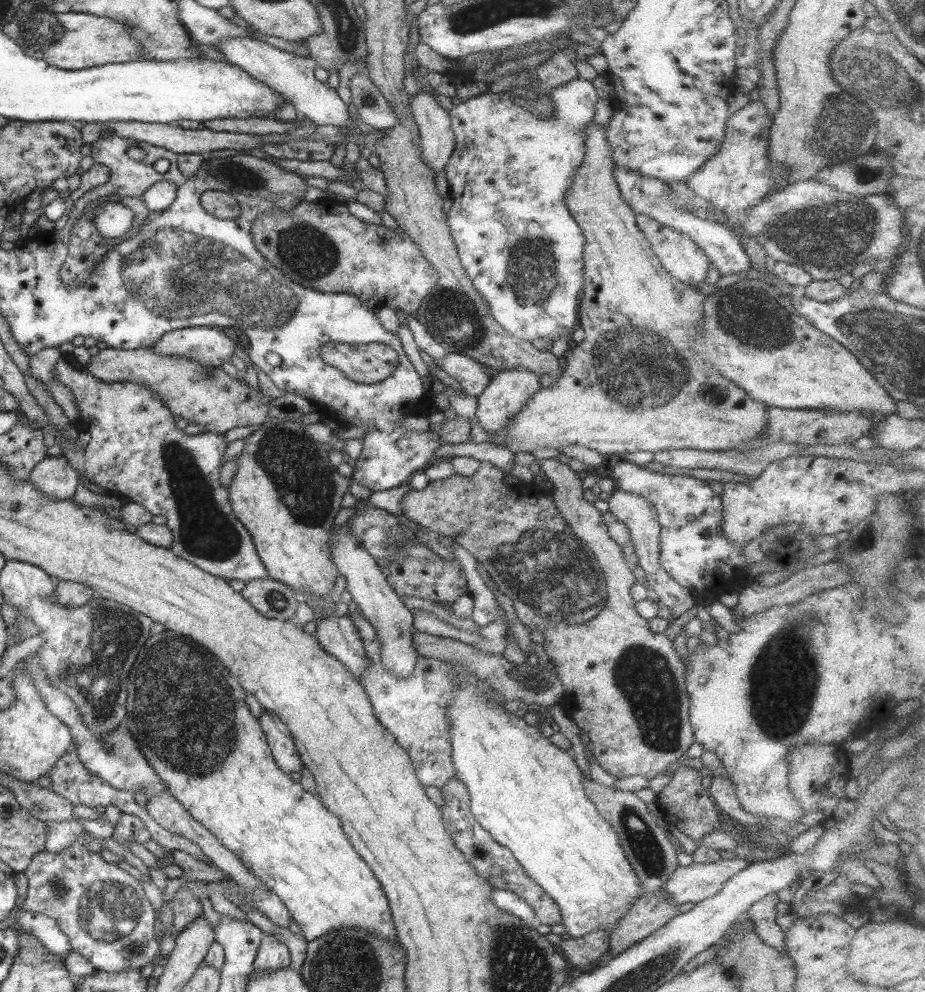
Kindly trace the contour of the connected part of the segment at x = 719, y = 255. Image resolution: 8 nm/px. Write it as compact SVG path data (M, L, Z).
M615 166L613 175L620 189L621 197L632 206L634 212L645 214L660 222L660 224L687 234L706 253L706 257L714 264L721 276L750 270L751 261L746 254L746 248L742 246L739 237L735 235L734 231L712 220L704 219L692 211L684 212L673 206L671 200L669 200L669 192L672 191L672 185L624 167Z

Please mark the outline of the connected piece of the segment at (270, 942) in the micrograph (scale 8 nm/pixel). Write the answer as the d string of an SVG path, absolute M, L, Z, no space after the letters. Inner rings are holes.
M264 934L253 964L255 972L280 970L291 964L291 954L286 944L275 935Z

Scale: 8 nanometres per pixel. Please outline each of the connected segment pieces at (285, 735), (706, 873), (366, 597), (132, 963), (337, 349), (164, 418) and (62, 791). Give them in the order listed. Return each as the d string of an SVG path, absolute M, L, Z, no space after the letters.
M270 711L258 716L276 765L286 774L302 773L303 763L294 746L293 734L281 719Z
M720 859L712 863L692 863L678 867L660 890L678 906L693 902L697 905L705 898L715 896L731 876L749 865L746 859Z
M346 524L336 528L335 533L331 534L329 545L332 562L339 574L346 579L345 588L352 595L352 600L362 610L364 618L376 629L379 643L383 646L380 654L383 667L399 679L407 677L413 673L417 658L420 657L411 644L415 614L402 603L402 599L389 585L377 560L358 546L359 543L352 536Z
M89 833L61 852L44 850L34 856L29 868L24 871L28 877L28 892L22 909L56 920L61 931L69 938L71 950L87 958L96 971L113 973L143 968L150 961L159 960L160 944L154 935L157 914L136 878L118 867L118 863L106 862L100 853L88 850L86 844L93 839L94 835Z
M330 342L319 348L323 361L341 370L354 382L381 383L399 365L398 353L381 343L366 345L340 344Z
M61 356L53 368L53 378L61 382L64 386L70 389L70 393L74 395L74 403L78 407L79 418L88 426L90 432L90 441L85 447L85 465L84 477L87 482L98 484L106 489L108 493L117 494L118 496L126 498L127 502L136 502L143 506L150 514L158 516L166 516L166 526L172 531L172 547L171 551L177 554L180 558L191 562L205 570L208 574L216 575L226 580L242 580L247 583L251 580L269 578L267 568L263 565L262 559L258 556L254 542L251 541L251 534L246 530L246 527L235 518L235 514L230 502L229 486L222 486L219 481L221 475L220 461L226 450L227 444L224 442L224 435L222 434L192 434L188 435L175 425L176 416L170 413L170 409L164 406L164 403L149 390L149 386L142 386L138 383L128 381L118 382L102 382L95 378L95 376L87 369L87 365L83 365L78 360L74 360L72 356Z
M70 743L68 753L62 756L62 759L58 759L52 771L48 772L48 776L52 782L48 790L52 792L52 794L58 794L58 796L66 798L66 800L74 806L86 806L94 810L96 810L97 807L108 807L112 805L120 809L122 813L138 816L146 826L146 829L150 828L152 834L154 834L154 828L152 828L152 826L157 826L157 824L153 818L150 817L147 810L136 803L134 794L130 791L116 791L116 789L102 781L99 777L90 775L90 771L88 771L86 767L82 765L80 759L78 759L78 747L76 747L76 743Z

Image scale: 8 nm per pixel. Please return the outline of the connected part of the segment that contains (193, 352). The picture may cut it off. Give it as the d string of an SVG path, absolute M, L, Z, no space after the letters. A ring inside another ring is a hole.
M202 326L182 328L168 332L162 336L160 341L152 345L148 349L156 351L159 355L174 355L177 357L192 359L202 366L222 366L222 360L229 360L231 354L234 353L234 342L224 336L222 332L214 330L214 328L206 328Z

